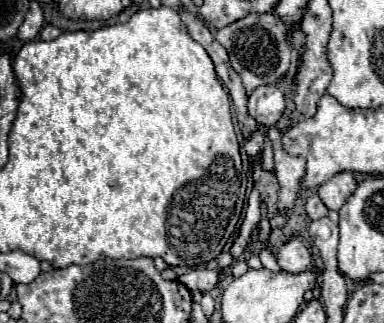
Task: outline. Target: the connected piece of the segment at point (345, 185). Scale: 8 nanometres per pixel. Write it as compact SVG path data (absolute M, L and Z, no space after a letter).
M340 172L318 186L318 196L326 204L328 210L340 210L340 206L346 202L346 198L352 194L354 188L356 188L354 174Z

